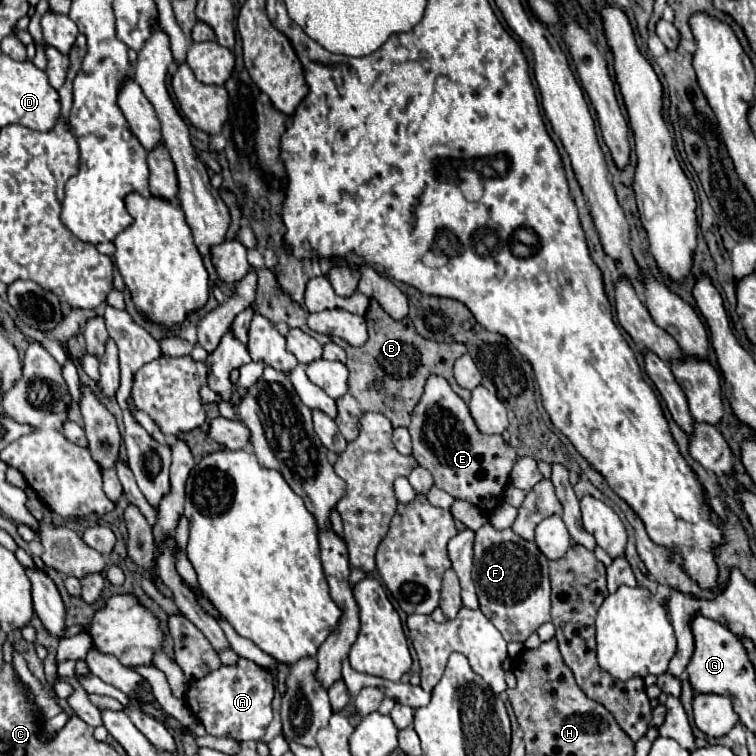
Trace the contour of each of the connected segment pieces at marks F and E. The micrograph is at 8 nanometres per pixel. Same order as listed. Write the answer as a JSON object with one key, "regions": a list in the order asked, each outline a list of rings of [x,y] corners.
{"regions":[[[[487,522],[475,532],[473,582],[481,612],[495,624],[507,642],[523,644],[541,624],[551,620],[549,560],[535,542],[523,540],[511,528],[497,530]]],[[[429,376],[425,392],[413,410],[409,434],[413,438],[413,458],[433,474],[435,486],[491,514],[503,500],[509,484],[509,472],[517,454],[503,436],[485,436],[479,432],[467,404],[453,392],[443,376]]]]}

